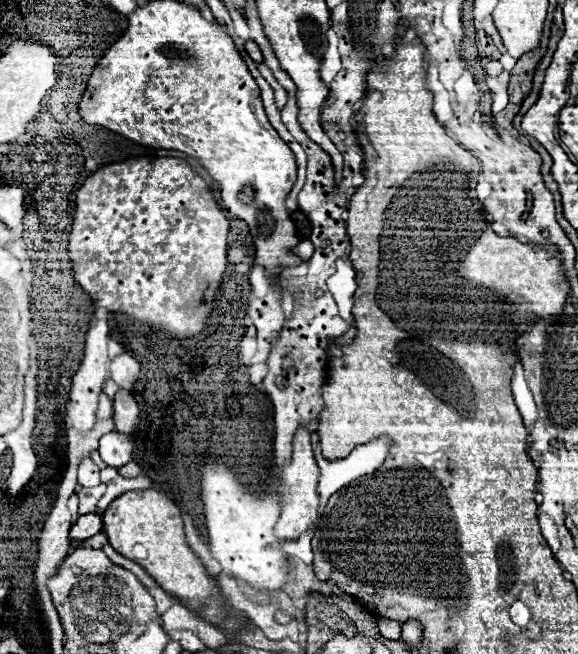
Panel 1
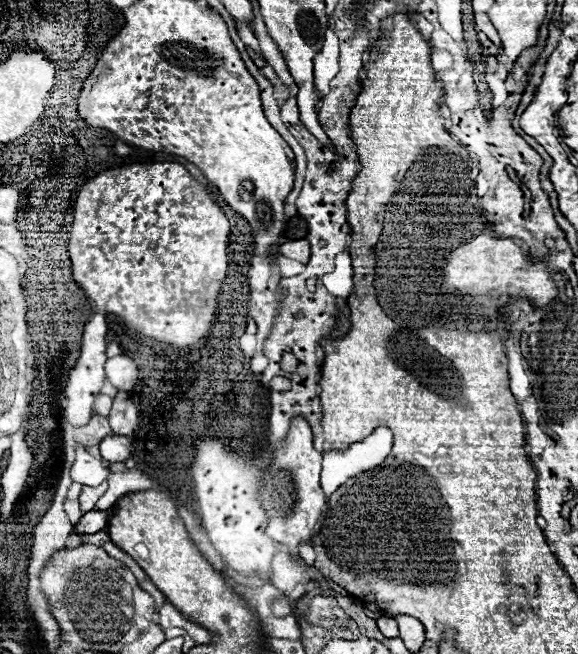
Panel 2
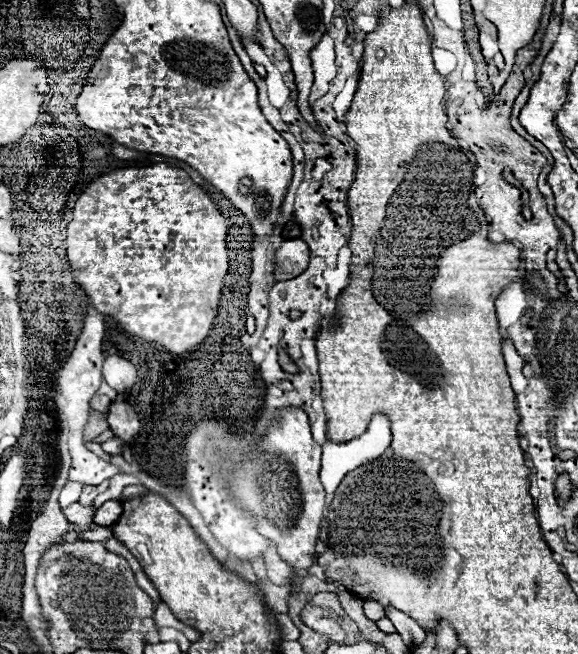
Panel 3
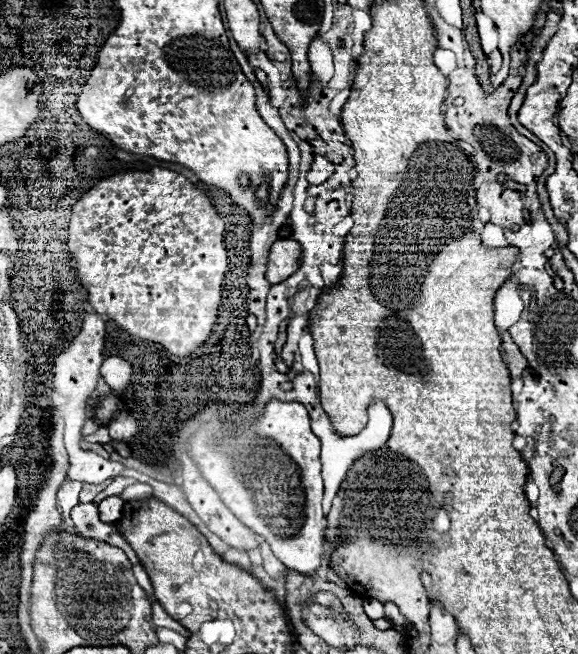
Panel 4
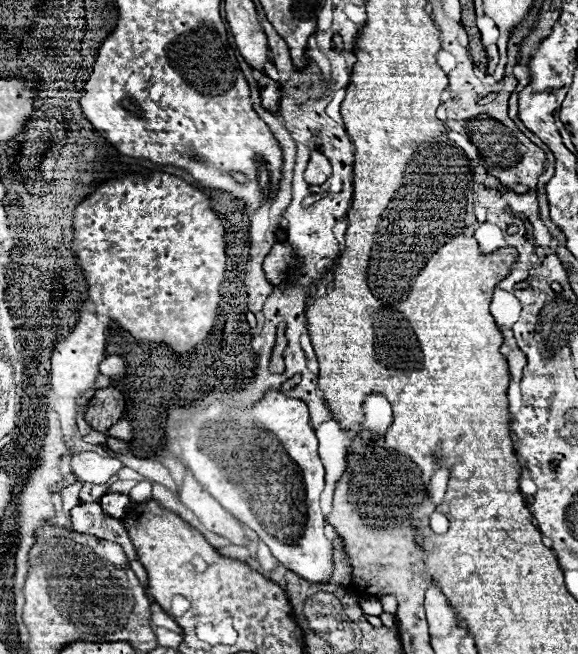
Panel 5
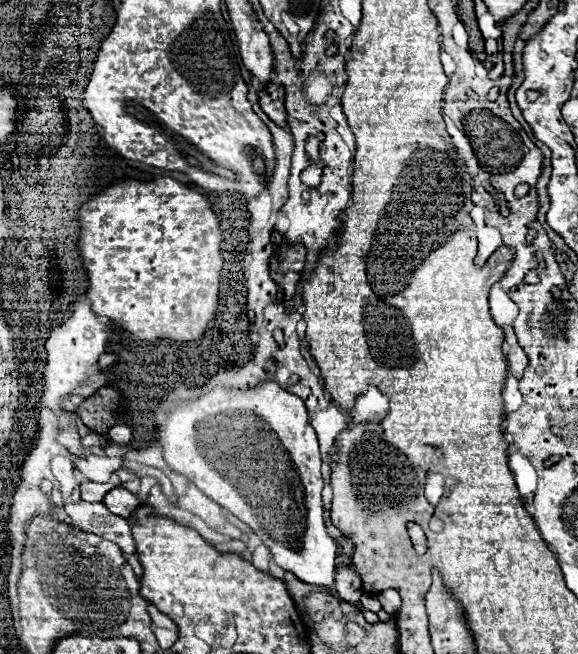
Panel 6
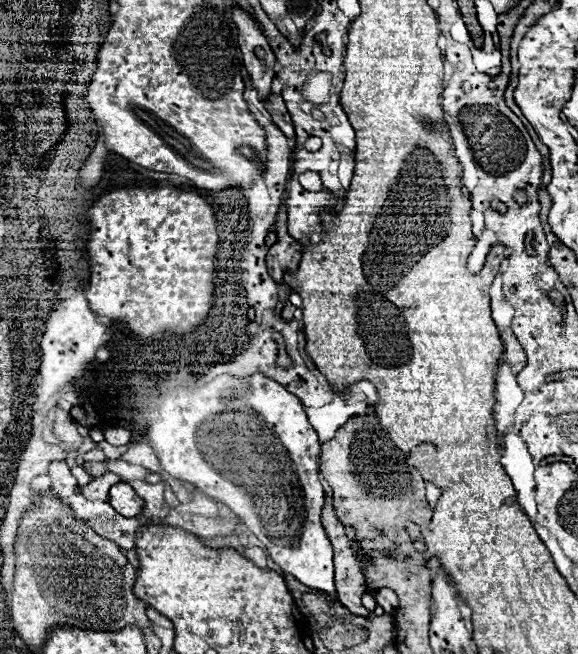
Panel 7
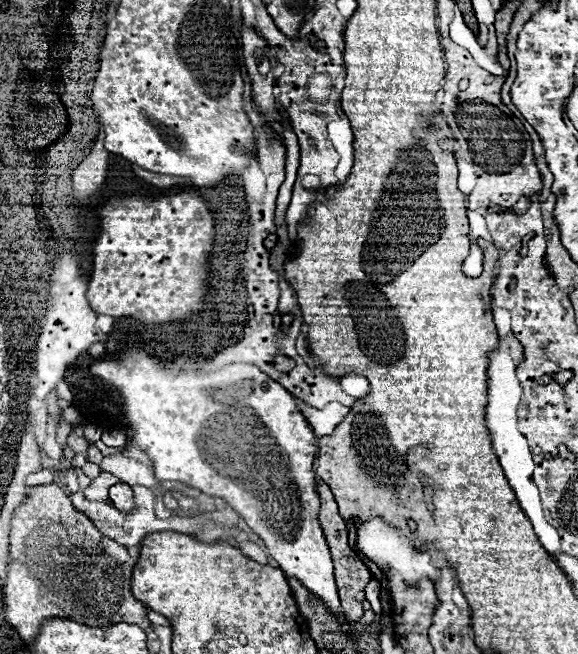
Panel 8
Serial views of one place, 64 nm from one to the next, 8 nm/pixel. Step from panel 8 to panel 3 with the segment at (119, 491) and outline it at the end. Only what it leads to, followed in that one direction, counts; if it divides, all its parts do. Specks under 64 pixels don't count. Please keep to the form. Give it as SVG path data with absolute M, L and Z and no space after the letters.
M108 500L96 510L94 522L102 524L102 526L110 526L120 518L120 512L122 512L122 502L120 500Z

